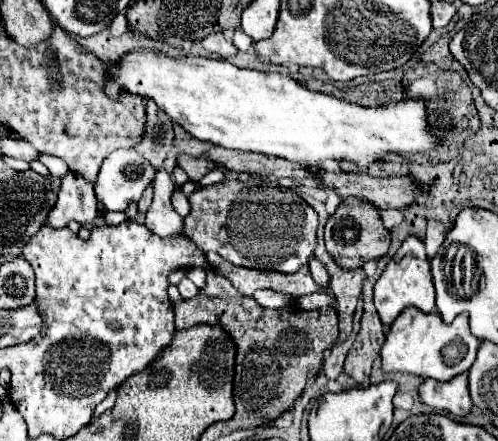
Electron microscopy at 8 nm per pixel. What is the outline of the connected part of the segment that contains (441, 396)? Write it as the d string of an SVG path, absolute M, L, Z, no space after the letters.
M468 374L454 376L448 382L424 380L420 386L420 398L436 410L446 410L452 416L466 416L472 410Z

